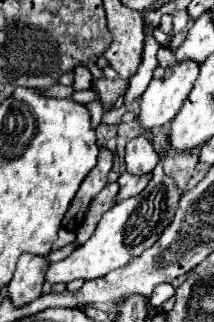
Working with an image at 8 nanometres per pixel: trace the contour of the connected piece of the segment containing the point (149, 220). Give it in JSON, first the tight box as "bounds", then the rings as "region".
{"bounds":[44,168,180,284],"region":[[[156,168],[146,190],[134,198],[114,204],[106,214],[102,214],[90,240],[86,244],[82,244],[80,248],[76,248],[68,258],[64,258],[56,264],[50,264],[44,274],[46,276],[44,280],[50,284],[68,284],[78,278],[80,280],[96,280],[96,278],[102,278],[104,274],[128,264],[132,258],[142,254],[146,248],[150,248],[158,240],[158,236],[162,234],[166,224],[174,216],[178,198],[180,198],[180,192],[176,190],[172,178],[168,178],[162,168],[160,170]]]}

